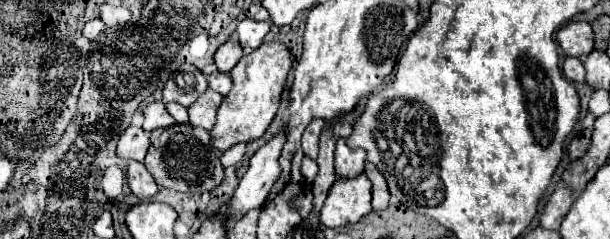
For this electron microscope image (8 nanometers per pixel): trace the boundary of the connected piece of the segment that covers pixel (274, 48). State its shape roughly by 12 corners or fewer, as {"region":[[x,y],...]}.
{"region":[[264,42],[230,70],[212,148],[254,142],[280,106],[292,54]]}

